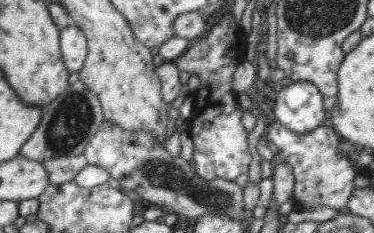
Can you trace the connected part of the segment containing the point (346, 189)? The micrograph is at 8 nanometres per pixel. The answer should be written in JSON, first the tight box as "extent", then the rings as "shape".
{"extent":[264,121,357,212],"shape":[[[270,121],[264,137],[278,147],[279,154],[274,155],[275,163],[286,162],[294,169],[296,184],[293,187],[293,196],[298,209],[308,210],[326,205],[338,212],[347,211],[348,199],[355,187],[353,181],[357,166],[348,159],[348,154],[338,151],[338,134],[336,135],[330,124],[326,123],[314,131],[299,134],[291,132],[277,121]]]}

